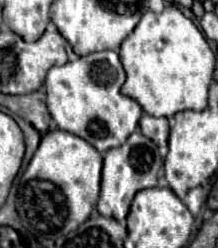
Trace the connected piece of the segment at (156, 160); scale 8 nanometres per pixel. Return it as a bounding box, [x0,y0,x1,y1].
[97,132,163,222]

